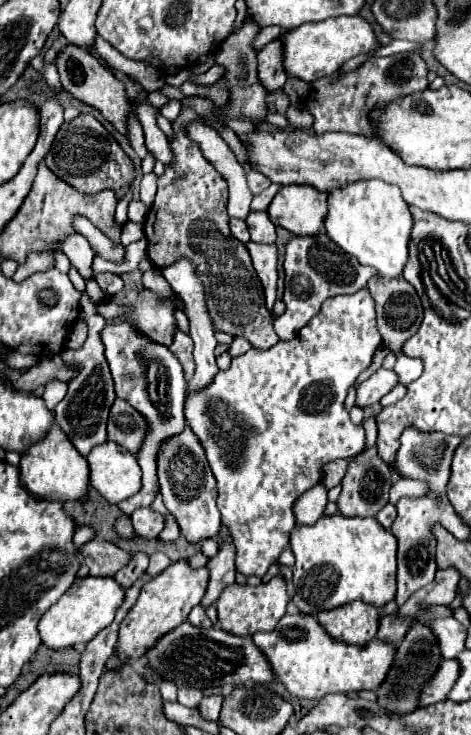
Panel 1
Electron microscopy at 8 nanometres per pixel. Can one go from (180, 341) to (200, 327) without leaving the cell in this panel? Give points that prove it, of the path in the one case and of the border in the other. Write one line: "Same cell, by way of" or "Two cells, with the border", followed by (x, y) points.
Two cells, with the border (188, 383), (192, 380), (192, 377), (194, 376), (196, 370), (195, 358), (193, 356), (194, 342), (189, 335)

